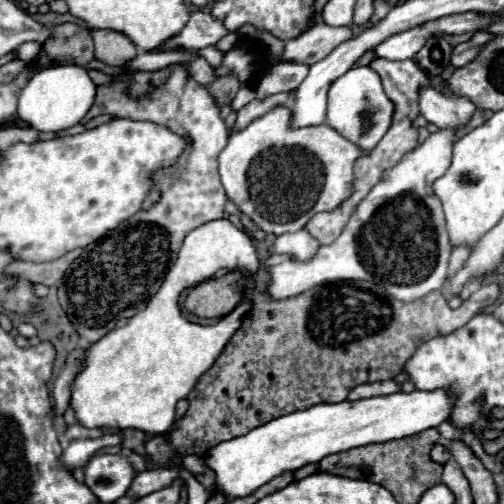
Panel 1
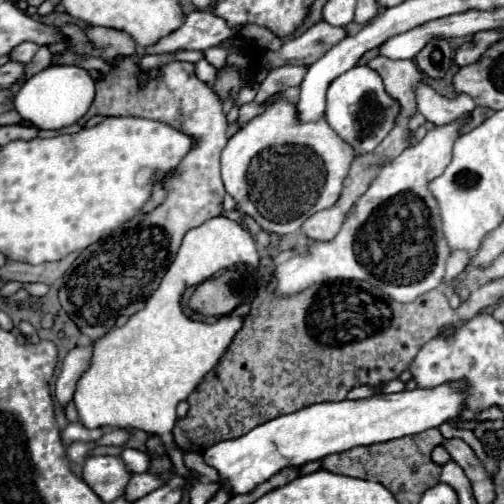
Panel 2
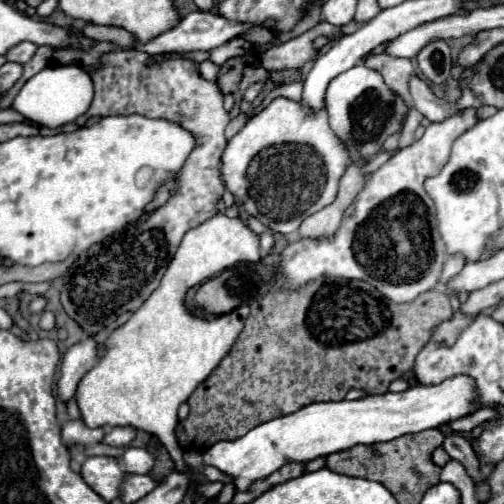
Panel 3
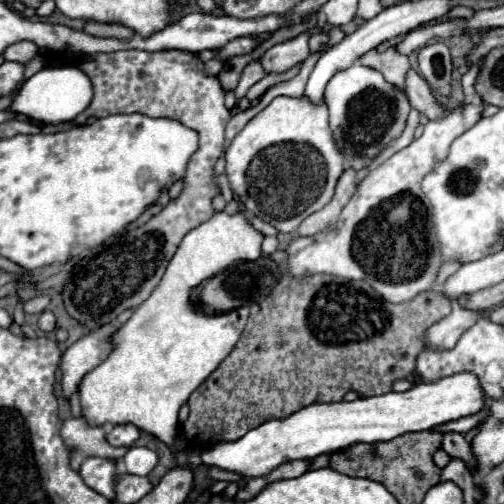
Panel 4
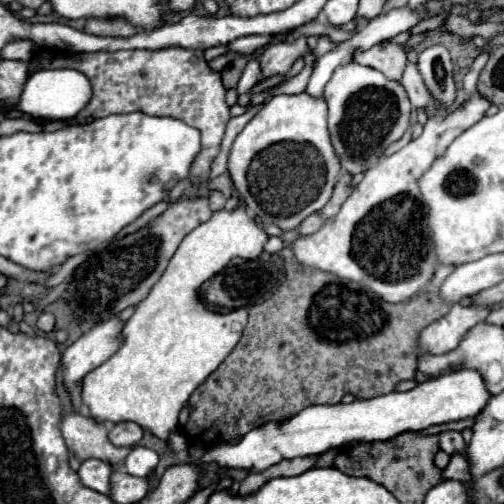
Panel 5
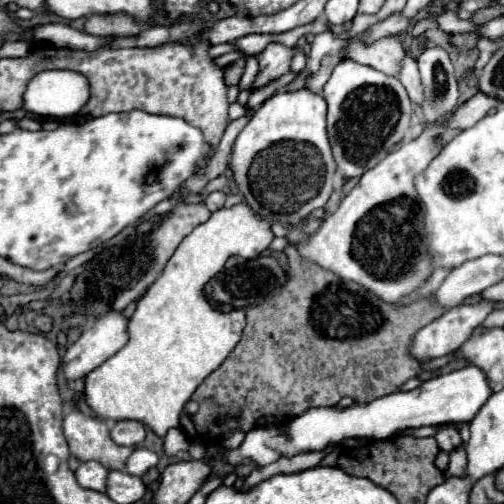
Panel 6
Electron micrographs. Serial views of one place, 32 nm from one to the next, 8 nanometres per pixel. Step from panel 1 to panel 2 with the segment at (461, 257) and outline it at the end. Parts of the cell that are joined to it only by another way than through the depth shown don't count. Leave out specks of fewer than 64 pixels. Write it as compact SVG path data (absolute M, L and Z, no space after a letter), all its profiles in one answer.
M452 252L448 262L446 262L446 274L444 274L444 284L452 282L468 264L468 256L464 256L464 252Z

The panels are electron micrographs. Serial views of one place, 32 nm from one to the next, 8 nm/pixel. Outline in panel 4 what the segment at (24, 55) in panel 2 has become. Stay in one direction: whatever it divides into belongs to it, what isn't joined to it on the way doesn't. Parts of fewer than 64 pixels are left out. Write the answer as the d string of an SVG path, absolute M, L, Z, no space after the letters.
M22 40L22 42L16 42L16 44L8 46L2 56L6 60L14 60L14 62L26 64L26 62L30 62L36 56L36 52L38 52L38 46L36 44L28 42L28 40Z

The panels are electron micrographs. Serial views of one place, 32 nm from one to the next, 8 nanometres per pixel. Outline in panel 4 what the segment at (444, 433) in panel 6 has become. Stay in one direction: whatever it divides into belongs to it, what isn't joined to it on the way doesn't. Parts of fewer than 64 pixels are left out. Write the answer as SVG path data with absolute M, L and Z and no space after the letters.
M446 432L444 438L442 438L442 446L440 446L448 456L452 458L462 458L470 472L474 474L474 460L472 460L472 452L470 452L470 444L464 440L462 434L458 432Z

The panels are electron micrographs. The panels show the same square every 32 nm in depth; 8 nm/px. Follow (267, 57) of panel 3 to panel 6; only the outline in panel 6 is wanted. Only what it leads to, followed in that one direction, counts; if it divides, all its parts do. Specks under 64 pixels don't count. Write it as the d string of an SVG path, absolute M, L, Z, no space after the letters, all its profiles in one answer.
M268 44L266 50L258 56L258 62L260 62L260 74L258 78L252 82L250 86L250 92L258 90L258 88L264 88L266 84L270 84L272 80L280 78L282 74L286 74L290 70L290 58L294 54L294 48L286 48L282 44Z

